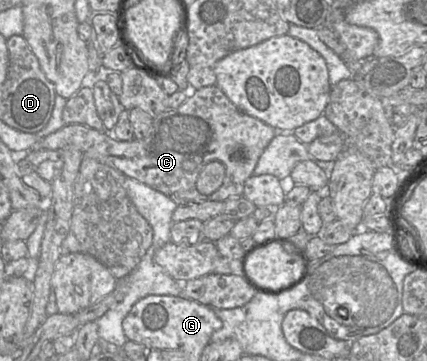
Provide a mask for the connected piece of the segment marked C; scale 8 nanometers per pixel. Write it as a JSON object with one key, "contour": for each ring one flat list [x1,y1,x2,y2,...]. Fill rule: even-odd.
{"contour":[[207,86,203,87,201,89,196,90,195,94,189,98,187,98,179,107,171,110,166,110,153,118,152,125,149,134,141,140,133,139,131,141,121,141,116,139,111,135,111,132,105,132,105,131,98,131,96,129,90,128,86,125,82,124,67,124,64,125,62,128,57,130,56,132,53,132,46,136,45,138,41,139,40,141,36,142,33,149,49,149,49,150,62,150,65,147,75,147,77,148,83,155,83,157,89,157,93,158,100,163,106,164,108,166,111,166,118,171,120,171,123,175,129,178,133,178,138,180,141,183,144,183,148,185,149,187,153,188,154,190,157,190,164,195,168,196,170,199,172,199,178,206,185,206,190,204,197,204,202,203,205,201,220,201,224,202,227,199,234,198,234,197,241,197,243,196,243,188,245,181,253,175,254,169,257,165,257,162,266,149,266,147,269,145,271,140,276,136,276,130,269,126,268,124,264,123,263,121,249,116,243,111,241,111,236,105,234,105,228,97,223,93,223,91,217,86],[212,161,218,161,221,162,225,167,225,178,218,190,216,190,214,193,210,195,203,195,200,194,196,188,196,181,199,173,203,169,203,167]]}

